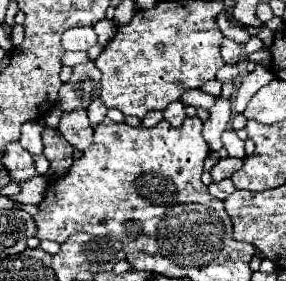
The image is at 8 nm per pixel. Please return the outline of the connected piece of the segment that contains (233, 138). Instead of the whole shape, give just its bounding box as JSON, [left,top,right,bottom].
[221,129,245,159]

